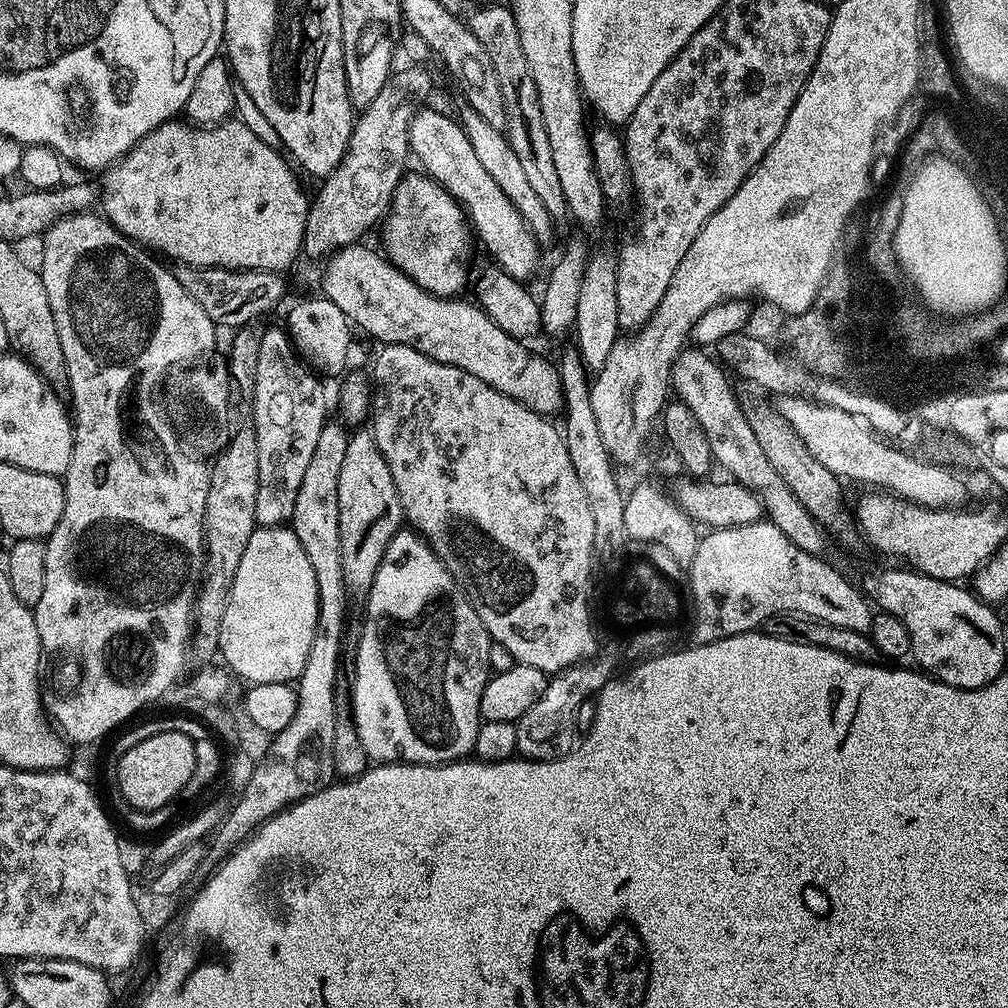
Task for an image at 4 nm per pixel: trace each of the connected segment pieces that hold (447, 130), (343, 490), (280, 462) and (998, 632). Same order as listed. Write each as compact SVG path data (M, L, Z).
M427 106L421 107L410 122L408 146L411 155L420 159L424 167L421 169L437 180L463 206L479 243L481 240L488 247L489 254L496 259L493 261L515 280L524 282L529 279L527 276L534 275L537 242L515 204L510 202L502 187L494 182L494 178L478 162L459 119L436 113Z
M356 430L348 437L346 454L343 455L342 470L338 479L338 533L341 538L341 564L344 575L344 586L349 593L366 594L374 582L374 574L378 574L378 566L386 554L386 546L401 531L405 523L404 507L400 505L398 490L394 486L394 474L390 474L390 466L386 466L386 458L382 458L382 450L374 442L371 431Z
M283 327L268 328L258 336L258 358L256 359L256 381L250 395L256 401L252 410L256 418L254 431L258 446L258 502L254 502L256 523L261 528L279 528L287 525L294 514L294 506L298 499L299 487L305 477L306 466L313 457L314 446L318 436L329 419L328 400L324 397L321 377L309 368L299 356L289 340L287 331Z
M924 575L921 580L916 580L916 644L911 644L911 657L919 663L917 664L923 671L932 675L935 679L940 679L945 684L945 687L960 688L963 692L969 692L972 689L982 688L988 685L994 678L1002 674L1000 662L1004 656L1004 632L1000 624L999 618L996 616L997 612L991 605L985 604L983 600L977 599L975 593L970 591L967 587L954 583L953 581L935 579L932 576Z

